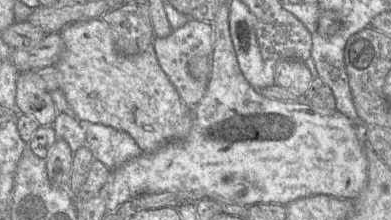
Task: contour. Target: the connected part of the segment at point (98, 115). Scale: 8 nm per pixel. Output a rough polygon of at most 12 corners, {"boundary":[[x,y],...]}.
{"boundary":[[100,18],[59,33],[76,118],[141,153],[187,136],[191,108],[152,44],[115,50]]}

